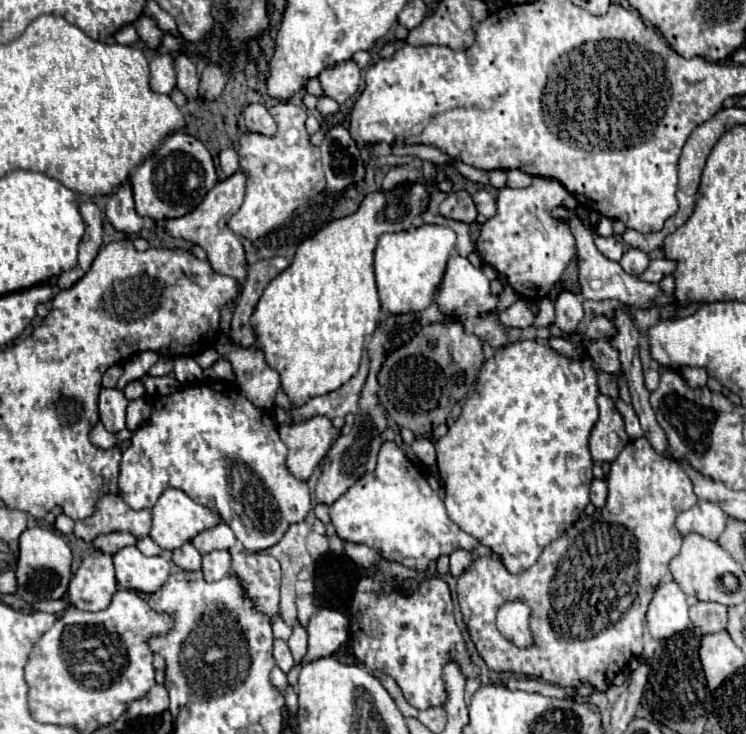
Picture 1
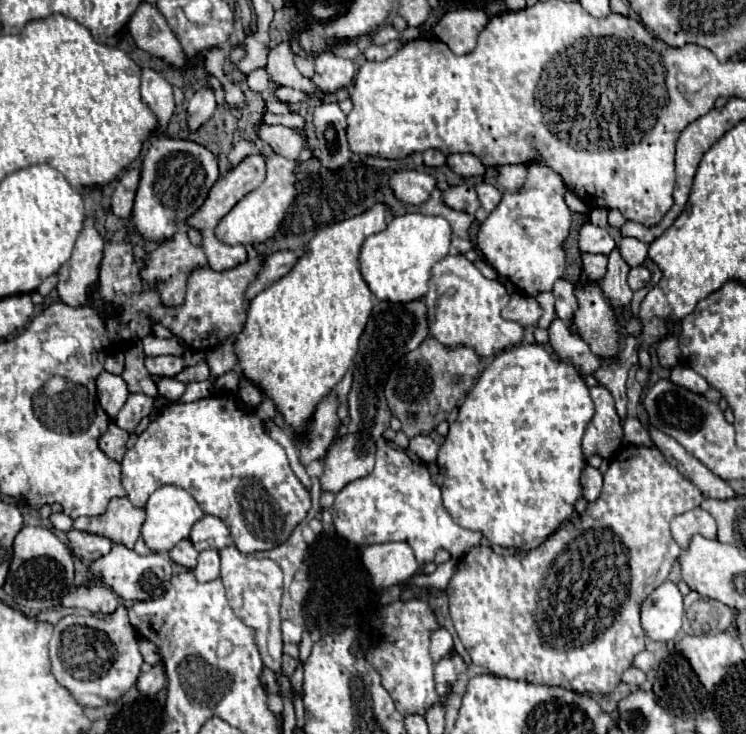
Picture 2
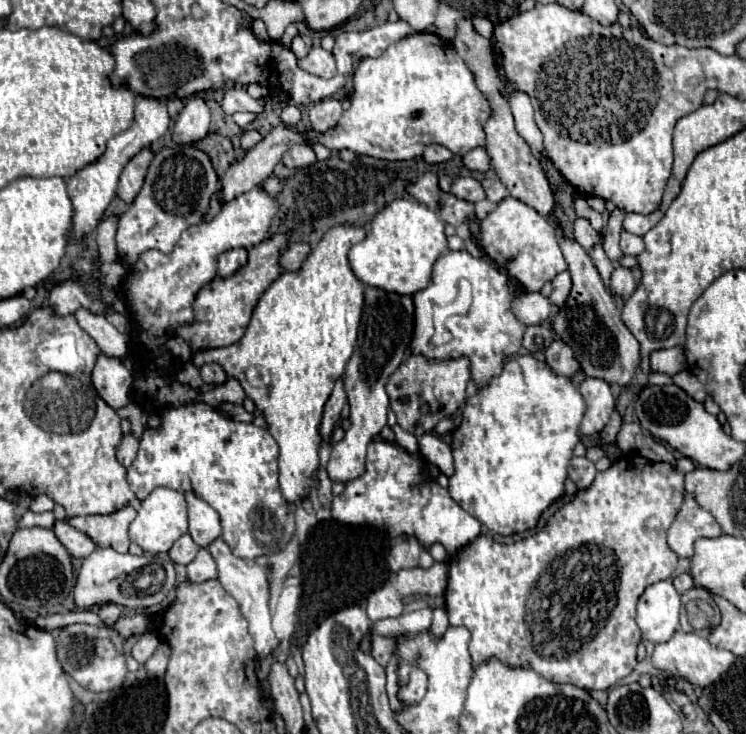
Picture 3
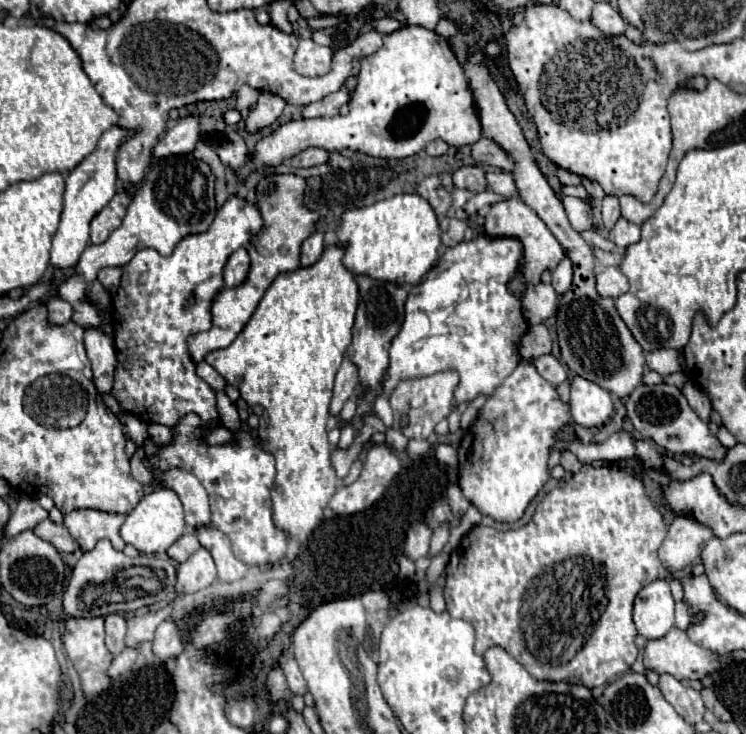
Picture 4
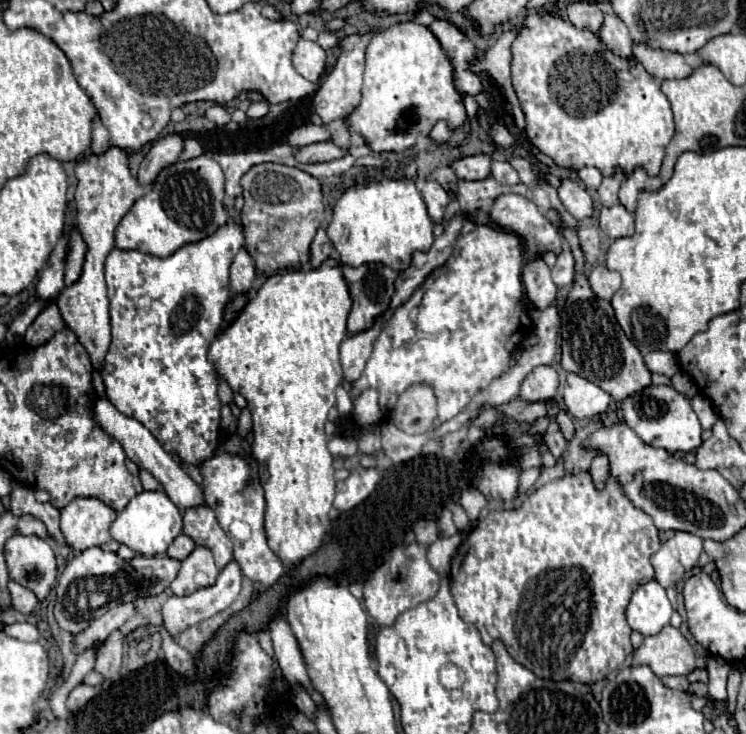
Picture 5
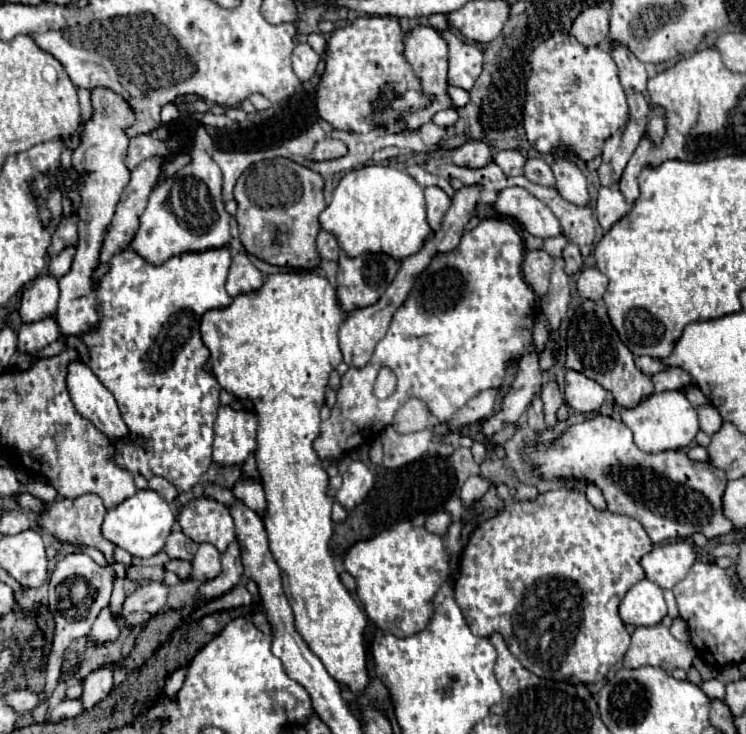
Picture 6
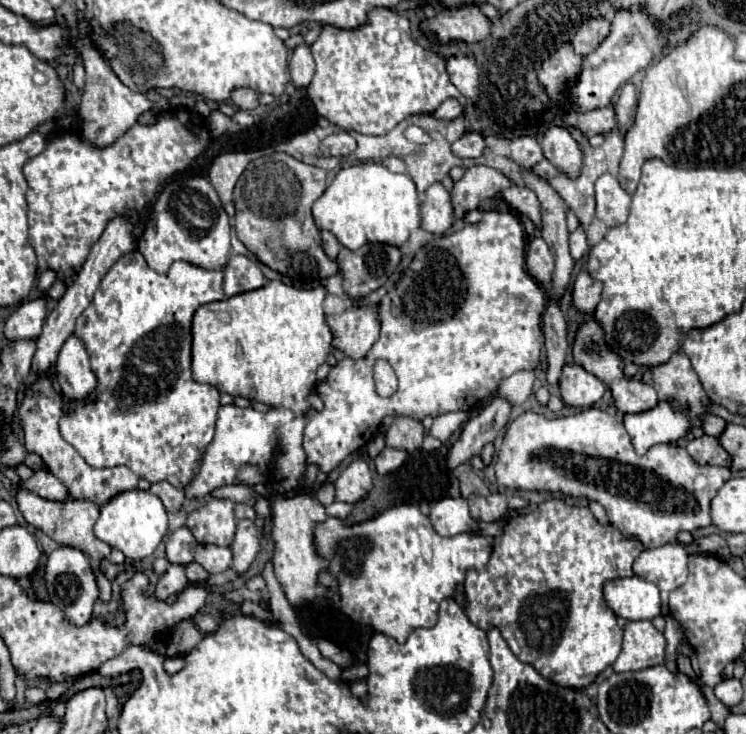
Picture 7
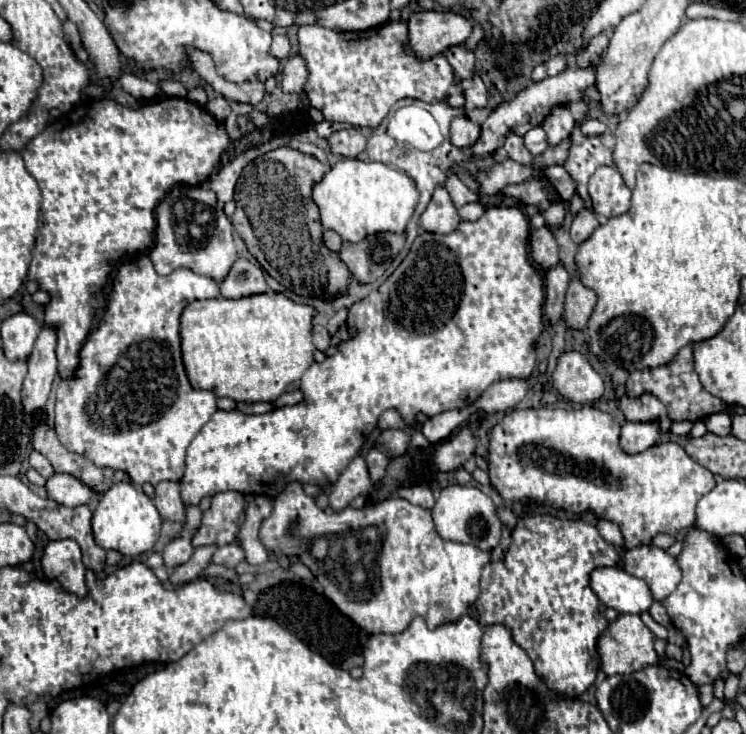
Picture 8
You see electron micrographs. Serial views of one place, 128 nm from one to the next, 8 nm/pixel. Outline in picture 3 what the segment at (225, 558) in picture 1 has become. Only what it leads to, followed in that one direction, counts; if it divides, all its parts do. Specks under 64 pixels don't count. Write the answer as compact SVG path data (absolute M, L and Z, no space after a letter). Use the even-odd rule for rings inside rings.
M202 548L198 552L198 556L188 564L188 580L190 582L198 582L200 584L200 582L216 578L216 574L218 574L216 562L214 562L212 554L206 548Z

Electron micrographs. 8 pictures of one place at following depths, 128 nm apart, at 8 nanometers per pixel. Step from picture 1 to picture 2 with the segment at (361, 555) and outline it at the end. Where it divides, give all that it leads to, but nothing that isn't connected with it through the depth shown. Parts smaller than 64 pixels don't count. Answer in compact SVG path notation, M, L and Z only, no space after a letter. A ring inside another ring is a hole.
M404 542L366 546L360 558L364 560L364 566L370 572L376 590L390 588L392 584L400 584L418 570L416 558L410 546Z

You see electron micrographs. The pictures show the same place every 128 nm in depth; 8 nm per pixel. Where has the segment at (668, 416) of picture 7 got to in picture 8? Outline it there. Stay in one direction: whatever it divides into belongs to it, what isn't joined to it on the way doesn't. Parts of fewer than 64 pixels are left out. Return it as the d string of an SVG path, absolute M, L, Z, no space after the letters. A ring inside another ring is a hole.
M624 422L620 434L620 446L628 454L644 452L660 440L660 422Z

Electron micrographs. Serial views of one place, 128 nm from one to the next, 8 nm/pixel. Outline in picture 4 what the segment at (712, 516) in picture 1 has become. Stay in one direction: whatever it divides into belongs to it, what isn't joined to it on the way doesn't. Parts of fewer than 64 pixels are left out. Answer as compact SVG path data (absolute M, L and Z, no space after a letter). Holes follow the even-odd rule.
M682 512L672 520L658 556L670 572L682 570L698 560L700 546L710 538L714 538L714 532L706 524L700 524L690 514Z

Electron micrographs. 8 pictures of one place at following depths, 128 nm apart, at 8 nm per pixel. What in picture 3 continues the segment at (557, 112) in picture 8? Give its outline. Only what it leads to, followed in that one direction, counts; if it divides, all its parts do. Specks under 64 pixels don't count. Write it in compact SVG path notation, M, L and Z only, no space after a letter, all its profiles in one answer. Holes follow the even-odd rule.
M578 218L574 222L574 238L586 252L590 252L596 244L602 244L602 234L598 234L584 218Z

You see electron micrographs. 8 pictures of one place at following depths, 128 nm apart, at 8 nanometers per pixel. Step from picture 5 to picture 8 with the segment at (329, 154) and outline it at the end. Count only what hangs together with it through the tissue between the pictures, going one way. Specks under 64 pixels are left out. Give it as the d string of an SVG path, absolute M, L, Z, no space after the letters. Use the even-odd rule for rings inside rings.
M358 128L338 130L328 138L332 154L346 156L346 158L358 158L366 148L366 136Z

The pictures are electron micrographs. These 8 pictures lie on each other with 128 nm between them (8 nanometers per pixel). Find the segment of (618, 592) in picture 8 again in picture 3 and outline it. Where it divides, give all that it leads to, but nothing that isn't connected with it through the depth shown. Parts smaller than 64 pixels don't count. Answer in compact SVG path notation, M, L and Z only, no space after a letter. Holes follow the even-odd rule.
M670 580L648 586L638 600L636 614L636 624L642 630L642 638L654 644L668 642L678 630L680 604L680 594Z

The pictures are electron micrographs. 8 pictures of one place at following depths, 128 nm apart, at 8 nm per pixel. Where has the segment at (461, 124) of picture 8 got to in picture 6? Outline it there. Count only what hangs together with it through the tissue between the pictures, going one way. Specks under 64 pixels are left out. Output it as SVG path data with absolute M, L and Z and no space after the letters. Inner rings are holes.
M468 142L452 152L452 162L464 168L484 168L488 162L492 162L492 154L488 144Z

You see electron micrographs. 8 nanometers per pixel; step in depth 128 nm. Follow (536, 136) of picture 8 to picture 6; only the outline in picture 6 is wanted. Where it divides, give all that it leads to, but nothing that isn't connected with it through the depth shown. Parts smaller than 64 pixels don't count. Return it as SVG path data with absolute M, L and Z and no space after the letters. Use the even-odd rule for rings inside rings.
M502 150L494 156L494 162L502 168L506 176L520 176L526 158L516 150Z

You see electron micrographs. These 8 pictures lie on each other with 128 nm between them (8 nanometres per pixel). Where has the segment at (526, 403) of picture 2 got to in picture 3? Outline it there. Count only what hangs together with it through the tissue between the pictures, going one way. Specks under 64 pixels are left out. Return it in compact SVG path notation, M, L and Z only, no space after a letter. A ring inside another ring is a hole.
M534 354L510 358L504 364L502 374L478 388L462 408L462 422L452 436L454 474L448 482L452 500L498 536L522 534L536 528L544 510L566 494L564 480L568 478L568 464L574 456L574 446L580 442L580 420L584 418L584 408L584 398L570 378L556 376L544 360L538 360Z

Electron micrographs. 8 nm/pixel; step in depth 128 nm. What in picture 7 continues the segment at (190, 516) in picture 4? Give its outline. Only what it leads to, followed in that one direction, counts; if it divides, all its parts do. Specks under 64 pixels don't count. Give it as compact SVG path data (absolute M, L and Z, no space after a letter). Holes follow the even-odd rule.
M70 336L62 346L56 370L56 380L68 400L84 400L96 390L98 378L90 368L90 358L82 340L76 336Z

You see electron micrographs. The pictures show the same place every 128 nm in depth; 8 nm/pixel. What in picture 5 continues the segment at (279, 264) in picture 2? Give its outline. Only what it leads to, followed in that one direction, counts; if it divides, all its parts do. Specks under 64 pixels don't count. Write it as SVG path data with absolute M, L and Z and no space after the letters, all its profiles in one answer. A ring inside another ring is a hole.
M320 228L310 246L310 266L318 268L322 264L322 260L326 260L330 254L332 254L332 242L328 240L326 230Z

